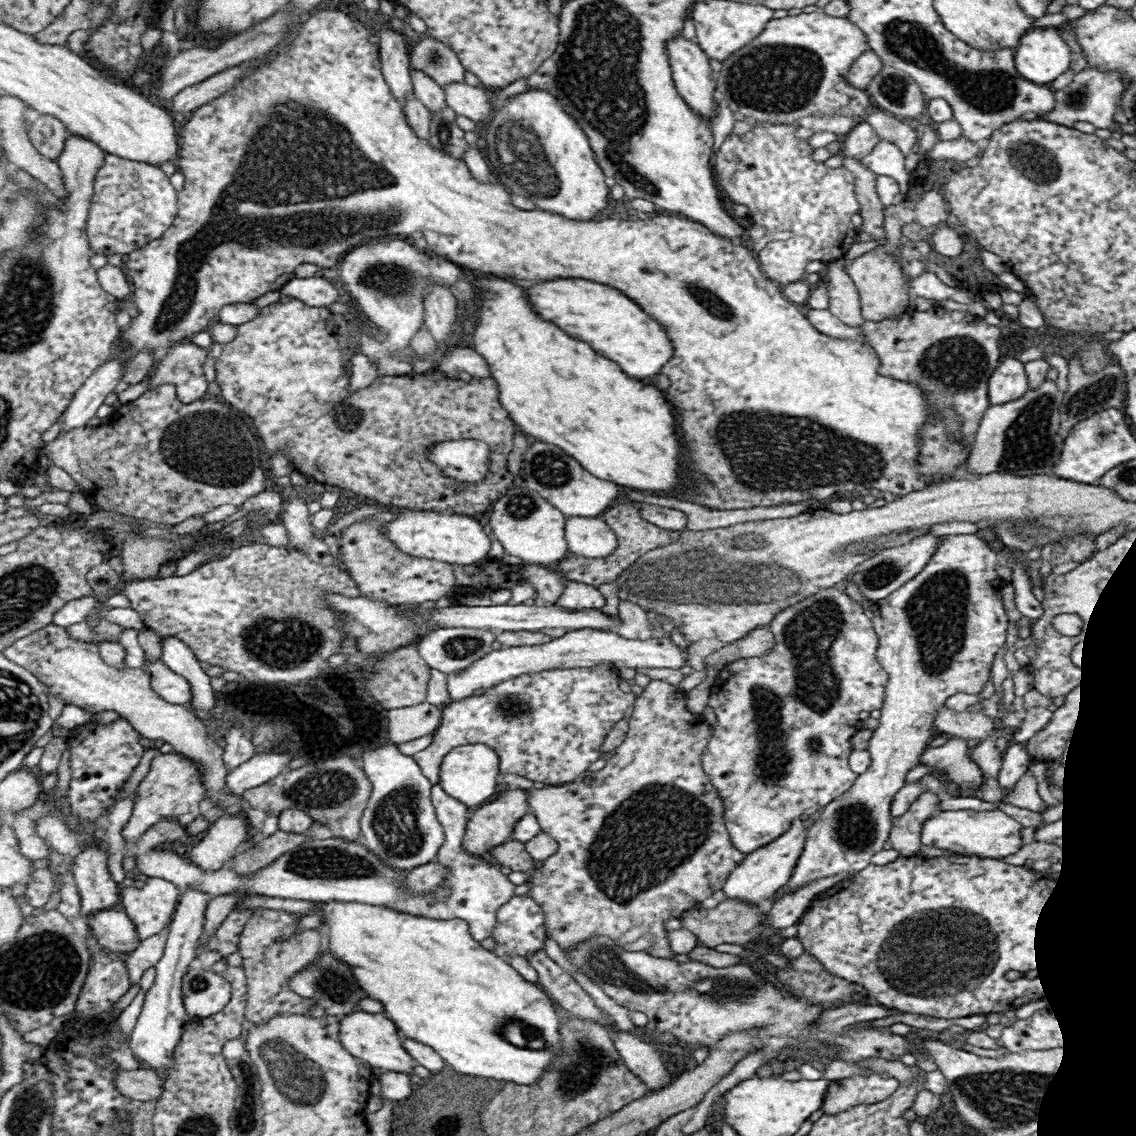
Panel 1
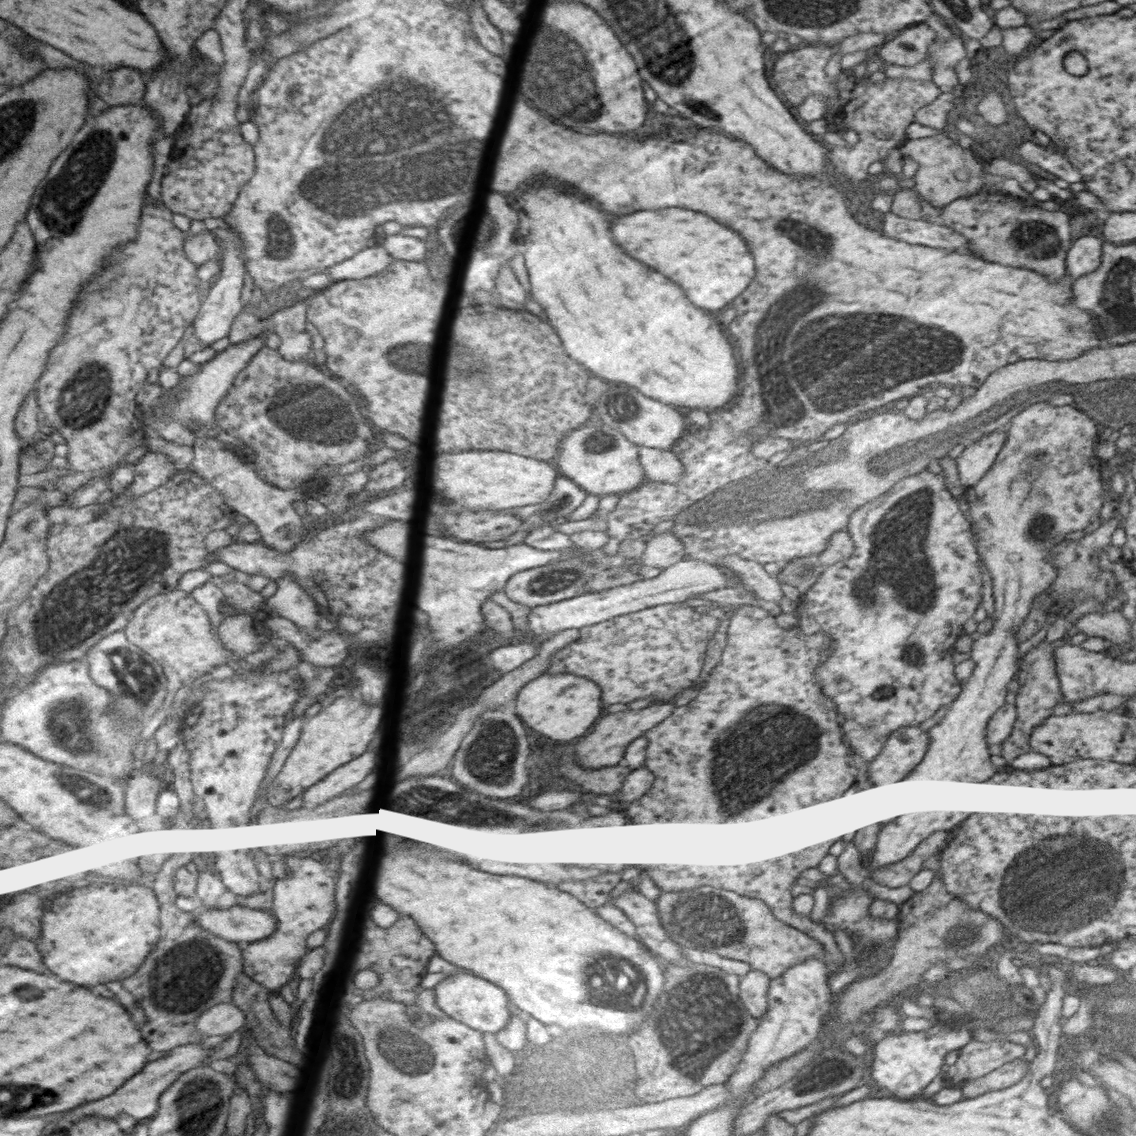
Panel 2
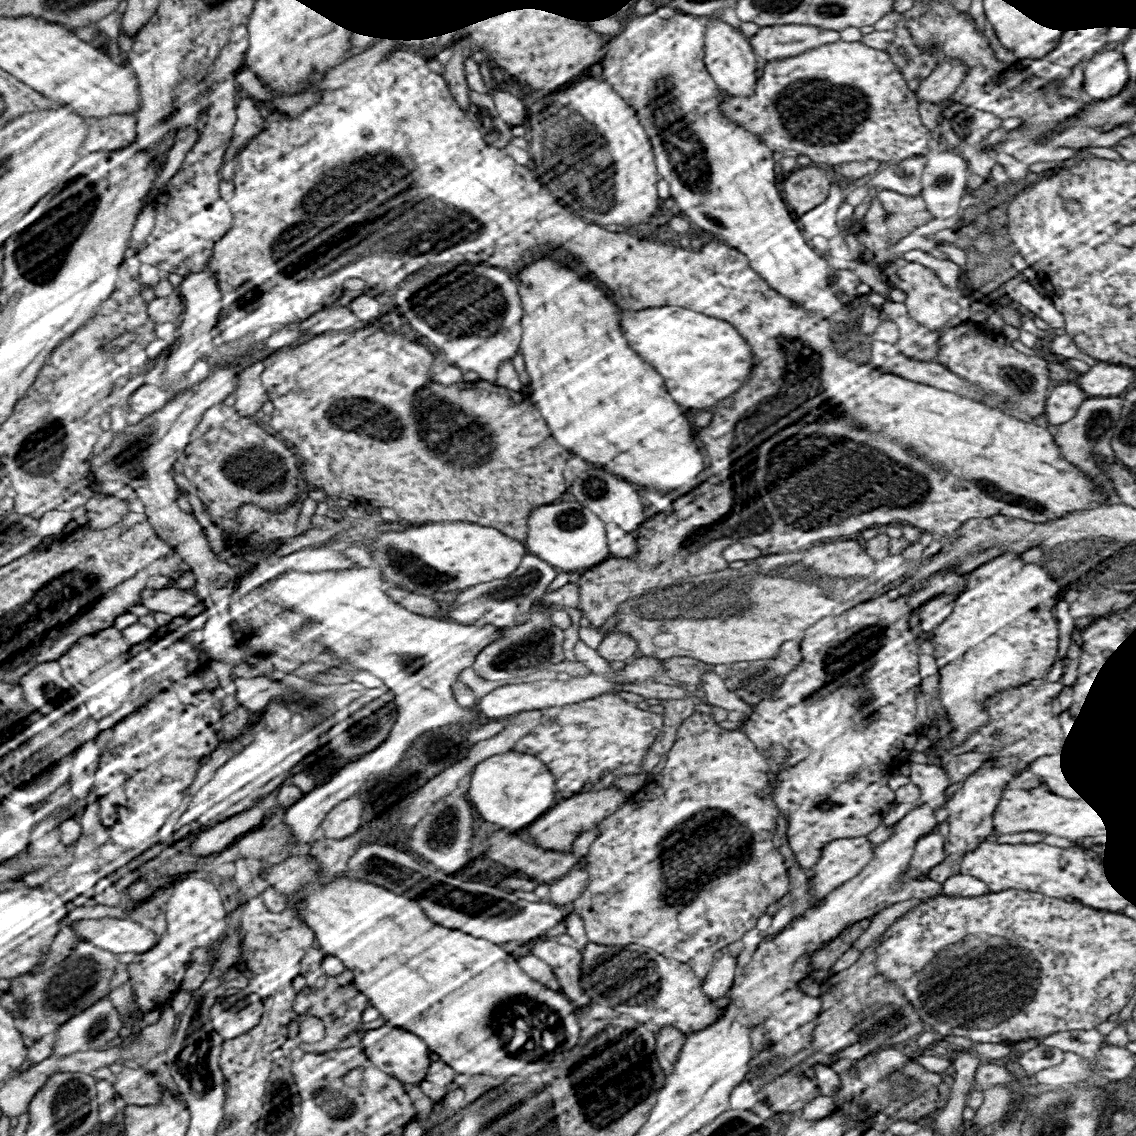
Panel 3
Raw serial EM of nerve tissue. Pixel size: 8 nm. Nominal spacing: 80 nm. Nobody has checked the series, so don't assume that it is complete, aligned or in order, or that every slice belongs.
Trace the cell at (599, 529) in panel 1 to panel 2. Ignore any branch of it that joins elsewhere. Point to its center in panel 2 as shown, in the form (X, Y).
(660, 466)

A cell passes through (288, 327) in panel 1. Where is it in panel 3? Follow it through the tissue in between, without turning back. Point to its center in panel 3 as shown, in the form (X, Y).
(478, 453)

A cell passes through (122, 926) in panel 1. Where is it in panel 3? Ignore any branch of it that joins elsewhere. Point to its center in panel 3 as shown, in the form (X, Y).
(117, 935)

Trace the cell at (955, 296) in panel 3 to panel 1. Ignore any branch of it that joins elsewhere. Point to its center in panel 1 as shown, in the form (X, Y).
(884, 295)

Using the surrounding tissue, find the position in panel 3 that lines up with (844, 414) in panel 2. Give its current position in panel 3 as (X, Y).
(810, 532)

